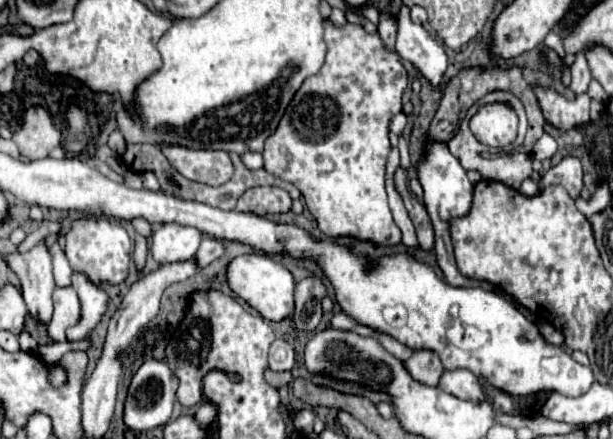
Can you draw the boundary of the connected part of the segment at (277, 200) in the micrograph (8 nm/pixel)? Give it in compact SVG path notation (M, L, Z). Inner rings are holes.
M253 187L245 191L237 203L237 211L241 213L287 213L291 209L291 197L281 187Z

